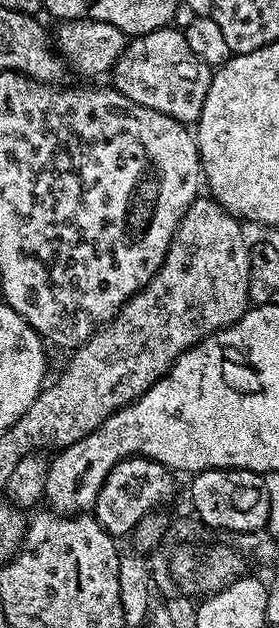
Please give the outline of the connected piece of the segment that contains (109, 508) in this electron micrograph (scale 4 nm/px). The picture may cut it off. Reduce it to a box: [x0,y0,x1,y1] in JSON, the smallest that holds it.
[92,457,175,537]

